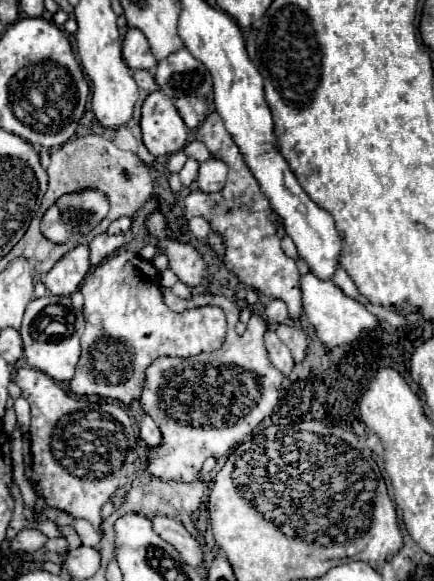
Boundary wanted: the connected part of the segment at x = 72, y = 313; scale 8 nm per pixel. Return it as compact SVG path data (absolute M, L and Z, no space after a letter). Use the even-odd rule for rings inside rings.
M47 295L41 299L33 299L25 311L25 317L19 329L29 367L43 371L55 381L69 381L79 361L79 351L81 351L79 341L81 341L83 327L85 327L83 313L71 305L69 297Z

